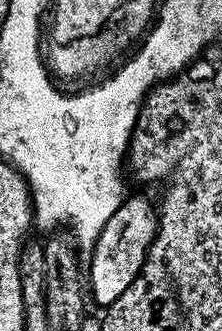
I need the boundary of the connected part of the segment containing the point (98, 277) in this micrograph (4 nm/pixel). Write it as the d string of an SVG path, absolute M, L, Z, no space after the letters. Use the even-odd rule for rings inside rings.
M126 196L121 205L107 219L99 239L93 244L87 261L87 285L91 290L91 301L100 307L107 307L131 287L131 283L139 275L139 271L145 262L145 256L149 245L157 234L158 210L145 197ZM93 288L93 289L92 289Z

